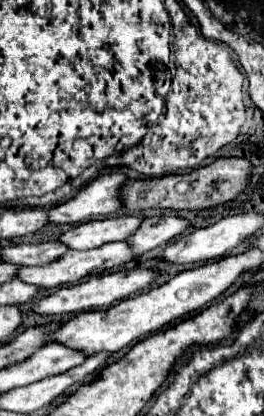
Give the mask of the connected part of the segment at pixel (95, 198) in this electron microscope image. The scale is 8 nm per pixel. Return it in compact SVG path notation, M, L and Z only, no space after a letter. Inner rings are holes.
M105 173L85 185L73 199L49 209L49 223L83 223L97 217L107 217L123 209L117 197L117 187L125 183L121 173Z

